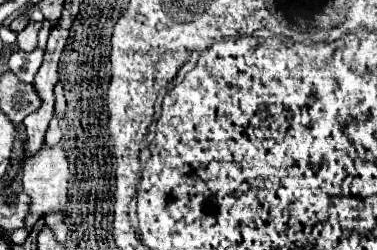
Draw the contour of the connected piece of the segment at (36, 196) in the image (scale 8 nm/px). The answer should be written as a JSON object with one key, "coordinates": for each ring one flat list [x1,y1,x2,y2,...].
{"coordinates":[[44,145,38,153,32,153,22,163,22,185,24,193,30,195,30,215,26,221,26,229,30,231,36,221,52,211,62,211,68,203,68,181,70,181,70,169,68,169,68,157,62,145]]}

